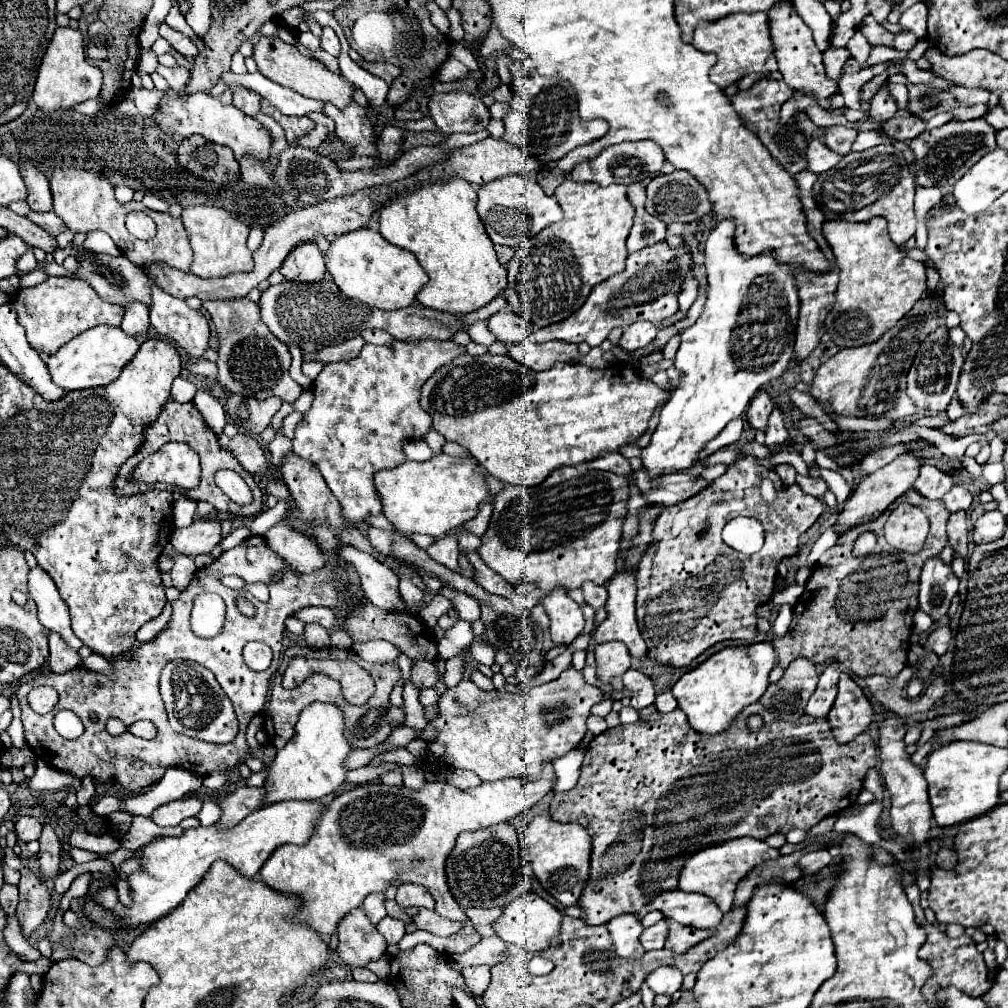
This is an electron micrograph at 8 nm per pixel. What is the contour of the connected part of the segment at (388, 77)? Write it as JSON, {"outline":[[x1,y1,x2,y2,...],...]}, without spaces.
{"outline":[[380,61,380,63,360,63,360,67,364,67,366,71,370,71,372,75,384,79,386,83,392,83,398,75,400,75,400,67,392,65,392,63,386,63,386,61]]}

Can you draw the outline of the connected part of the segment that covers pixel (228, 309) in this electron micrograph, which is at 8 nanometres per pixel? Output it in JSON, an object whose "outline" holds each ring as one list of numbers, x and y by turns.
{"outline":[[246,297,226,301,204,301,202,307,208,309,220,337,216,361,218,379,228,391,254,399,280,397,288,403,294,403,300,397,302,387,288,375,292,361,290,351,286,343,278,341,276,335,270,333,266,323,260,319,260,311,254,301]]}

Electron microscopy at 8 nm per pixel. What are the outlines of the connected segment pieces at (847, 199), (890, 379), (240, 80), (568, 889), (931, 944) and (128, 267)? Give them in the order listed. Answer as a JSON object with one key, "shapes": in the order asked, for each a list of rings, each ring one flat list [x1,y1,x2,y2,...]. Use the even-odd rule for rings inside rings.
{"shapes":[[[890,143,862,153,848,153,836,167,818,175,812,193,826,221,868,221,880,215,888,221,888,233,898,247,904,247,916,231,914,177,904,155]],[[924,295,922,301,878,343,840,349,824,365,818,367,810,395,820,403,826,415,842,417,868,417,868,419,904,419,916,413,916,405,906,395,906,375,914,361,920,343,938,327,938,295]],[[232,71,222,75,222,81,226,81,226,85,230,89,234,89,236,85,248,87,256,93,260,93,264,99,268,99,278,111,282,111,284,115,292,115,292,117,304,117,312,111,322,113,324,103,316,101,316,99,308,99,288,87,282,87,270,79,266,79,262,73,244,73,244,75,236,75]],[[534,817,526,831,528,863,540,885,564,907,576,905,590,873,590,835,578,823,558,823,552,817]],[[920,919,920,925,924,925,924,929,928,931,928,939,926,939,924,947,919,949,918,956,927,961,932,969,934,969,934,979,930,979,926,983,924,993,928,997,932,997,936,989,954,985,956,989,964,991,970,997,982,997,992,987,992,983,988,981,986,963,982,959,982,953,976,949,976,943,972,941,972,937,962,935,958,939,950,939,944,931,940,931,938,927,926,923,926,919]],[[78,233,74,237,74,241,72,241,80,249,80,253,82,253,82,261,78,263,78,273,74,273,74,277,80,277,80,279,88,281,92,285,92,289,96,289,96,293,104,301,114,303,114,305,120,305,122,309,128,307,128,303,132,303,132,301,138,301,138,303,144,303,146,307,150,307,150,291,148,291,148,287,152,283,148,281,148,277,144,275,144,271,140,271,140,267,136,267,124,255,118,255,118,257,112,257,112,255,96,255,96,261,94,261,94,257,86,257,84,251,82,251,84,239,86,239,86,235,84,233]]]}

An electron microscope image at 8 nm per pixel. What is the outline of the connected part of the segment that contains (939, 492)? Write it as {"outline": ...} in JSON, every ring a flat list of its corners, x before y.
{"outline":[[924,465,920,469,918,479,912,483,912,489,920,495,924,495,926,499,942,499,950,489,954,487,954,481,948,473,938,471,932,465]]}

